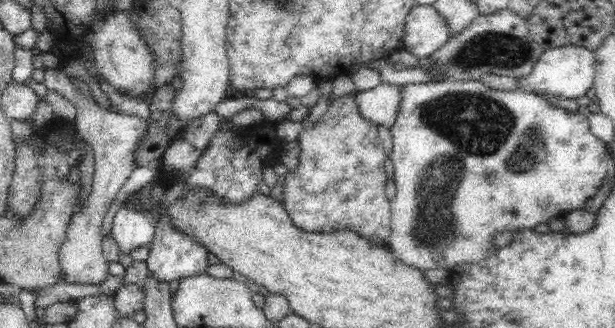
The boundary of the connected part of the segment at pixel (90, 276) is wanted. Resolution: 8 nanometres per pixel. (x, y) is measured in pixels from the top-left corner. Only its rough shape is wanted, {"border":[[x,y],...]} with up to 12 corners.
{"border":[[43,67],[94,150],[91,193],[60,246],[68,283],[103,283],[101,229],[134,169],[147,121],[110,113]]}

